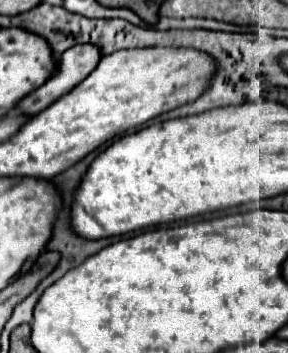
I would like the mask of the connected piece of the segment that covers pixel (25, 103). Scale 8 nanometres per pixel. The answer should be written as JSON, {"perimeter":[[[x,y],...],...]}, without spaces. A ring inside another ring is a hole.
{"perimeter":[[[75,45],[67,49],[59,57],[57,73],[37,91],[27,95],[17,107],[23,113],[37,115],[39,111],[47,109],[51,103],[55,103],[59,97],[67,95],[75,85],[79,85],[97,67],[99,59],[101,53],[99,49],[95,49],[95,45]]]}

